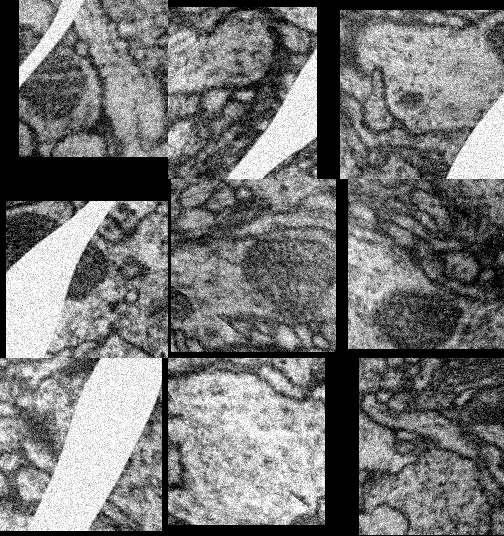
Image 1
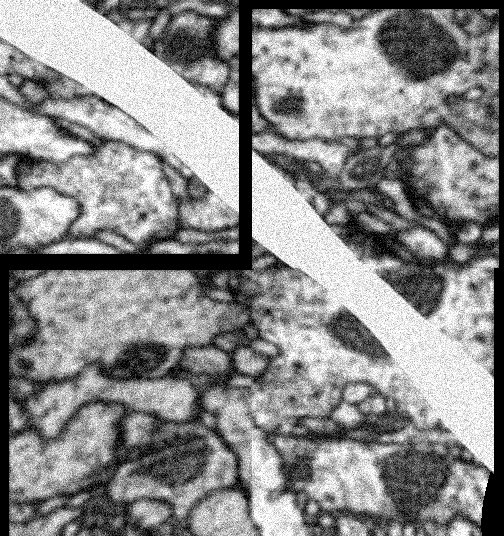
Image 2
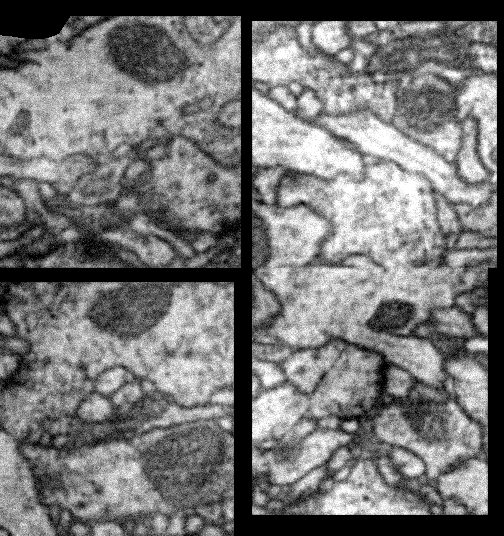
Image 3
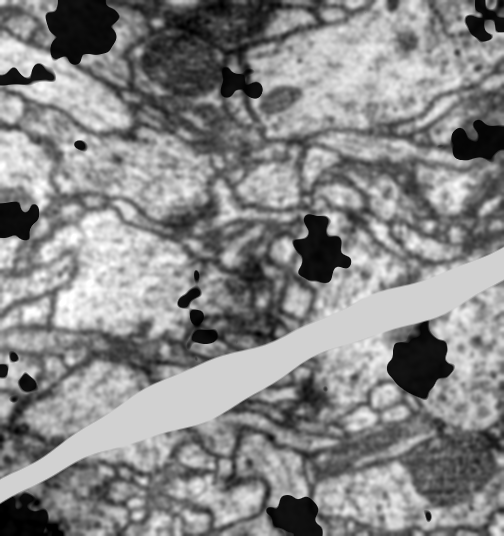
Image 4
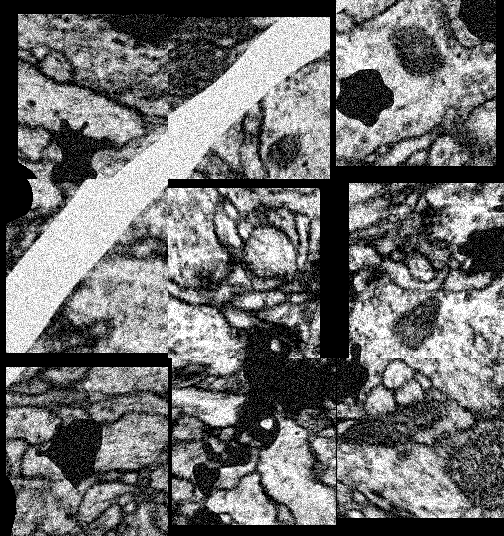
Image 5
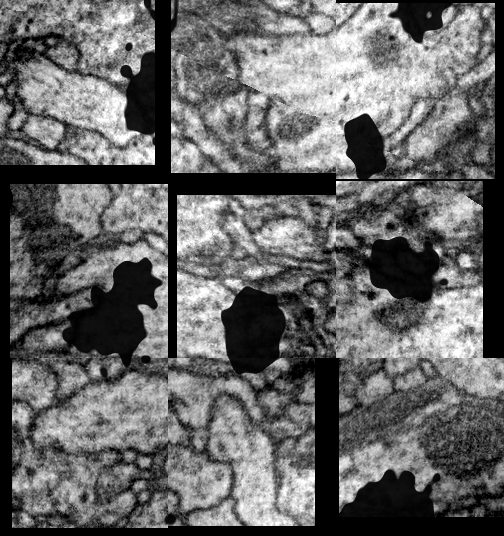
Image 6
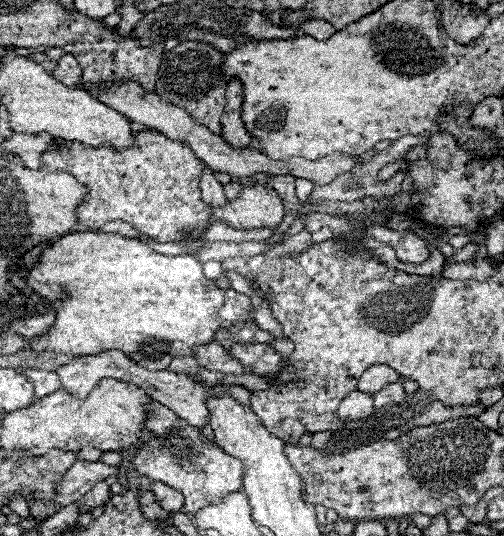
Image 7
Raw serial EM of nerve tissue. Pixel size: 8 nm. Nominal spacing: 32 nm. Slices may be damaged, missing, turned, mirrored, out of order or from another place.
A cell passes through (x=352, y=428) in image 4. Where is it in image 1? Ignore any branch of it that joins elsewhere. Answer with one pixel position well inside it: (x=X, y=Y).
(x=195, y=223)

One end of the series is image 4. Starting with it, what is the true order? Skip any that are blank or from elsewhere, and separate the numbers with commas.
4, 6, 5, 7, 3, 2, 1

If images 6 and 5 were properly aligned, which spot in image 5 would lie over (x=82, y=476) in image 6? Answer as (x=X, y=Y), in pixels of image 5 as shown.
(x=67, y=496)

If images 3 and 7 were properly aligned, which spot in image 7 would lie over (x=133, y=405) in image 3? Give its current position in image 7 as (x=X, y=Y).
(x=397, y=404)

